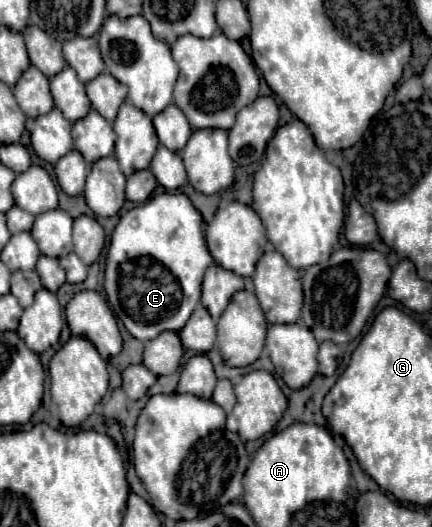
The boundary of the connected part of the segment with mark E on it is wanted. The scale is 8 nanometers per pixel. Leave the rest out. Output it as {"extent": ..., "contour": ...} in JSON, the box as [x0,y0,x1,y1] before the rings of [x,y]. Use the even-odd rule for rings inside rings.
{"extent":[104,192,212,340],"contour":[[[174,192],[158,194],[150,198],[146,204],[126,212],[112,232],[106,256],[106,282],[104,282],[108,304],[112,312],[122,320],[126,330],[138,340],[152,340],[166,330],[178,332],[184,328],[190,314],[200,302],[200,286],[204,270],[210,264],[212,256],[204,240],[202,214],[194,208],[194,204],[186,194]]]}

